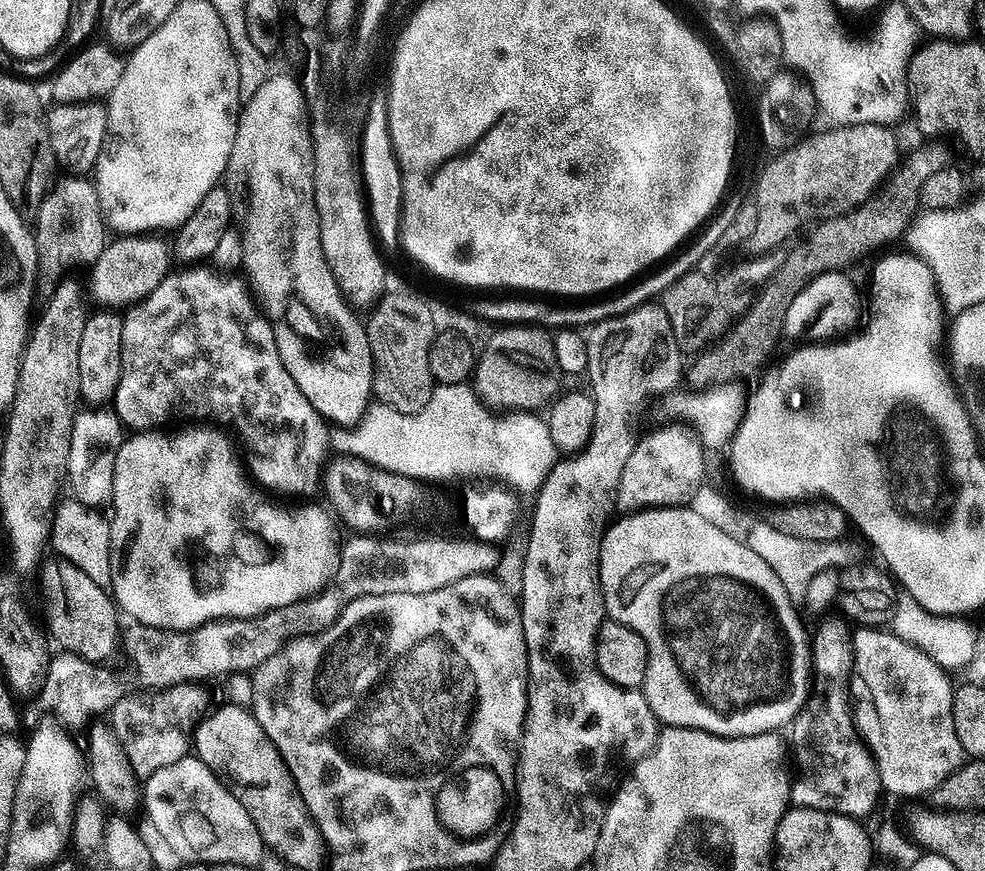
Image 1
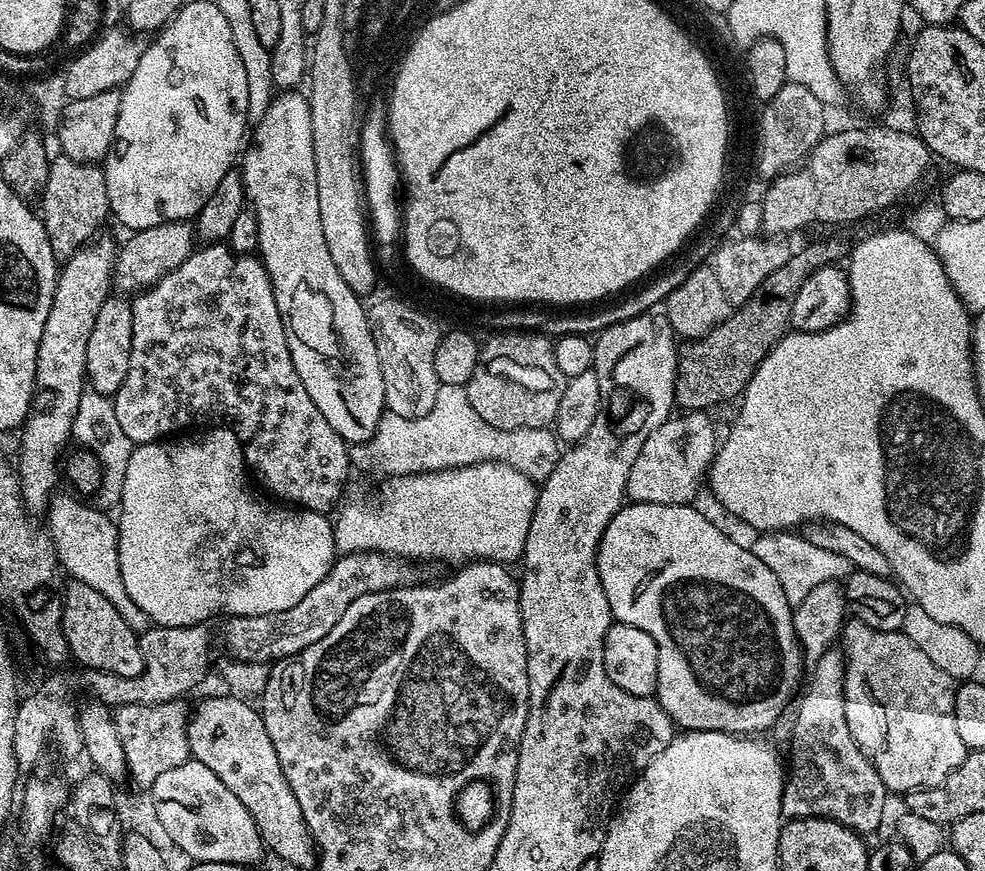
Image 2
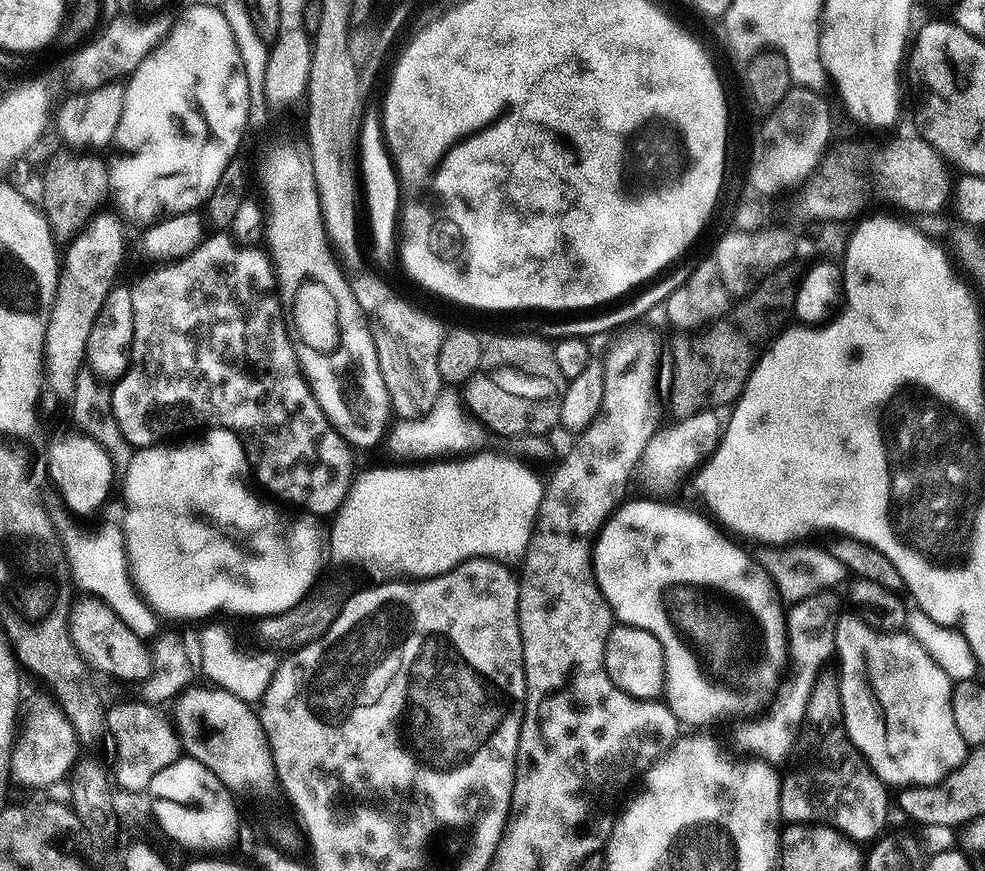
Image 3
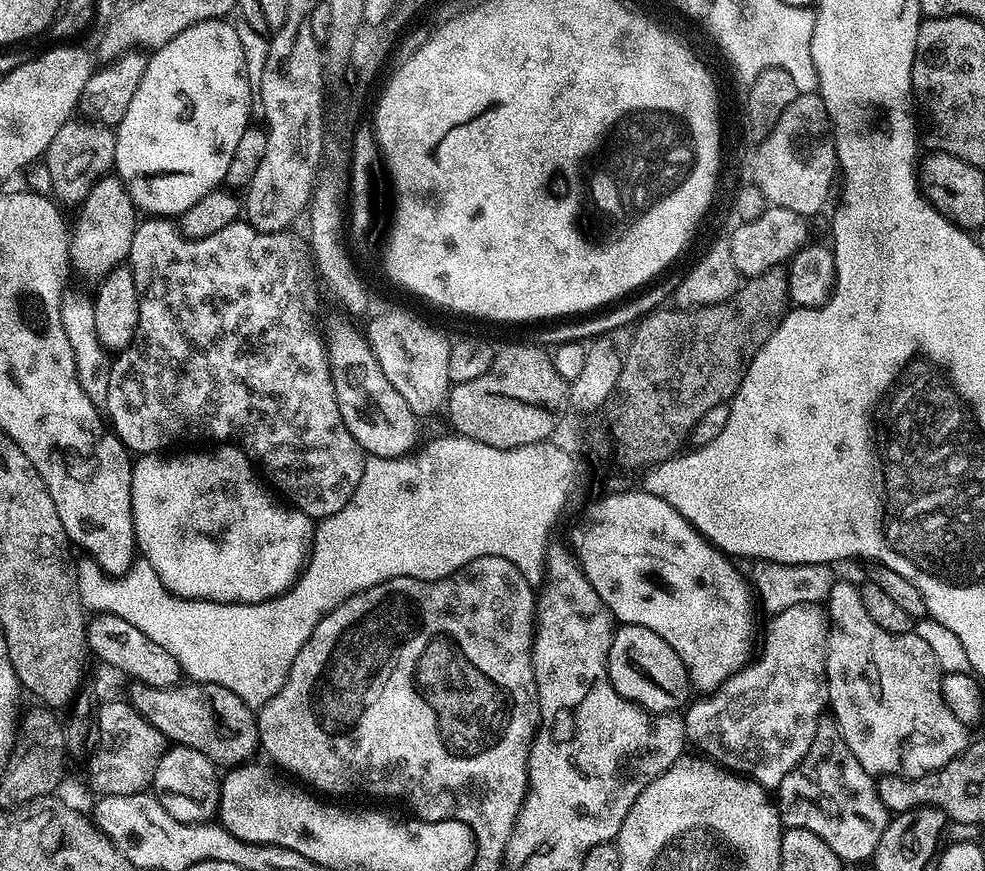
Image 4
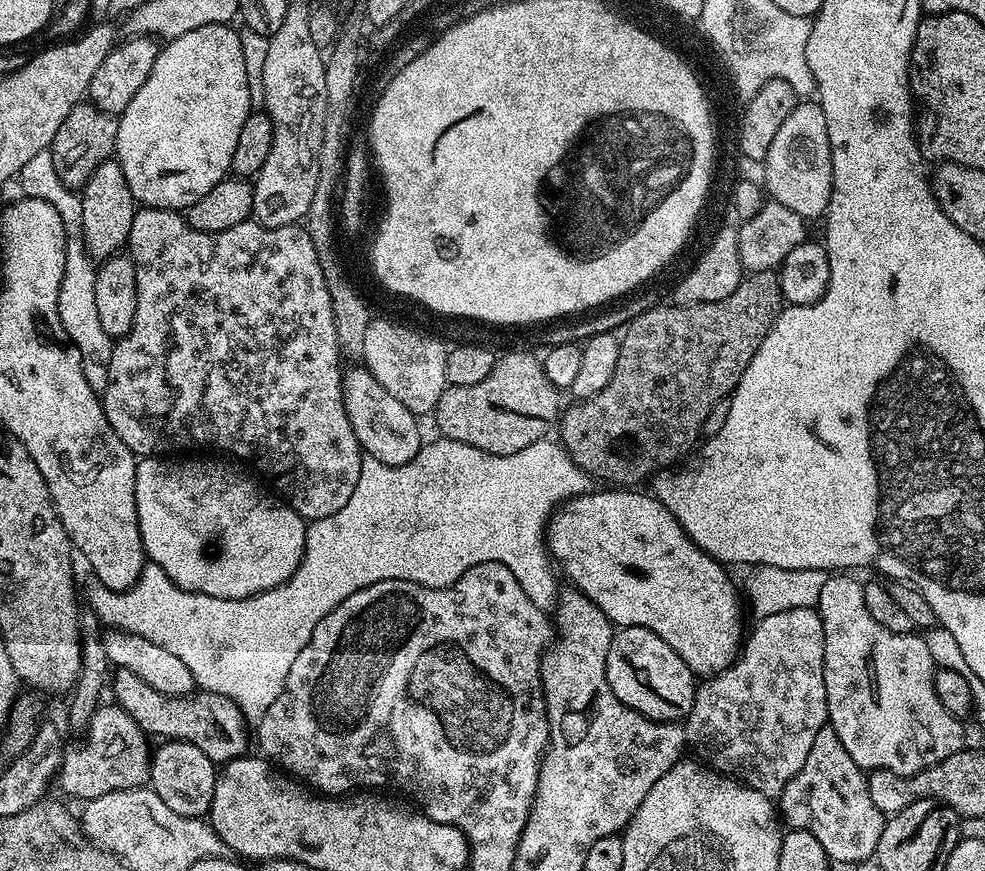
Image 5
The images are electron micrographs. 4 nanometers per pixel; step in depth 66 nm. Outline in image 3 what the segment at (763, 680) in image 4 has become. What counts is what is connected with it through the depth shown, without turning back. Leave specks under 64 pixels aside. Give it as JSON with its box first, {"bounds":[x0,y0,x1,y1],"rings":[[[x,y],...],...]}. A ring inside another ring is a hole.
{"bounds":[732,591,842,766],"rings":[[[835,591],[819,592],[810,598],[802,598],[787,609],[784,618],[784,631],[787,633],[788,659],[786,671],[771,697],[772,705],[768,712],[757,720],[744,720],[732,732],[732,744],[737,753],[748,758],[764,760],[773,766],[780,763],[792,752],[796,735],[805,727],[807,706],[816,681],[825,671],[824,663],[833,659],[836,650],[836,627],[842,615],[840,600]]]}

